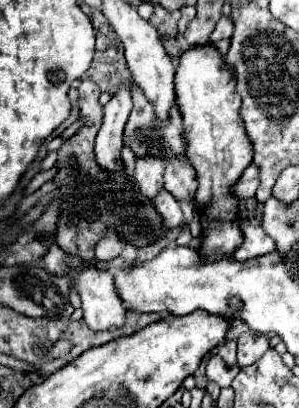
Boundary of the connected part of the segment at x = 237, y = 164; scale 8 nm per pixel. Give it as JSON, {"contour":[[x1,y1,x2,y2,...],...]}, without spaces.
{"contour":[[209,43,209,47,189,47,181,57,177,59,177,73,175,73,175,97,177,105,183,117,183,139,187,143,187,159,191,161,195,175,197,175,197,191,193,193,193,205,201,209,201,245,199,253,203,255,203,261,215,261,221,257,233,257,233,251,241,245,241,229,239,223,243,221,241,201,233,193,233,185,239,181,239,175,243,175,245,167,251,165,253,157,253,145,249,143,249,137,245,135,245,125,239,117,241,97,235,91,235,75,231,67,225,65,219,49]]}

